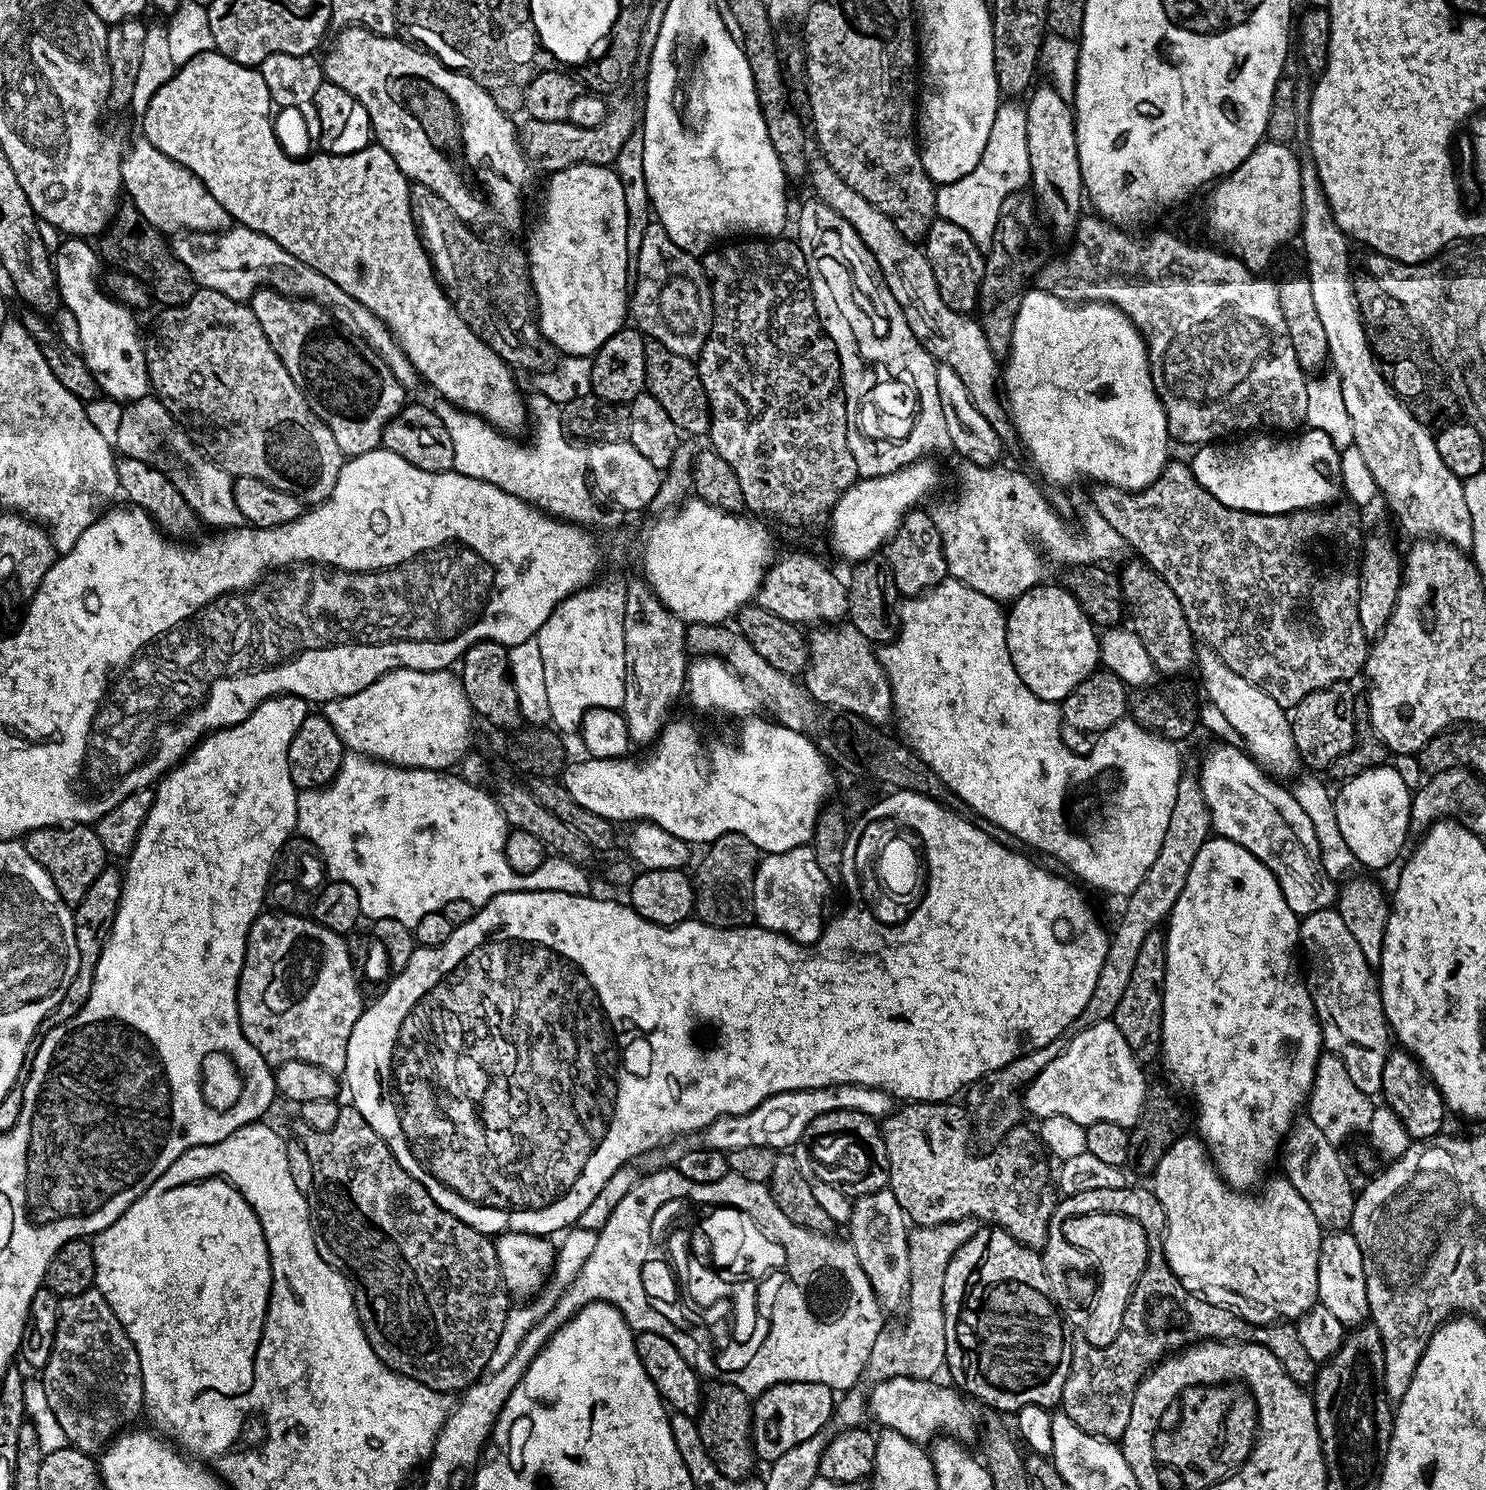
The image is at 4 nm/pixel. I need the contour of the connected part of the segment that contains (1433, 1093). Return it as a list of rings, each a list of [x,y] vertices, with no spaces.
[[[1396,1046],[1386,1058],[1386,1066],[1382,1066],[1382,1086],[1379,1095],[1390,1111],[1401,1120],[1413,1141],[1430,1140],[1441,1135],[1444,1124],[1446,1105],[1438,1086],[1430,1079],[1423,1066],[1416,1061],[1412,1053],[1405,1048]]]

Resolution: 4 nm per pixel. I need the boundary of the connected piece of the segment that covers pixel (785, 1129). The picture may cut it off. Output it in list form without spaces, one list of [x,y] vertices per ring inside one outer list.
[[[835,1084],[829,1088],[803,1088],[797,1092],[780,1092],[764,1099],[746,1115],[723,1116],[700,1128],[687,1132],[661,1147],[659,1154],[665,1165],[674,1166],[682,1155],[694,1149],[718,1149],[732,1151],[745,1146],[762,1146],[773,1150],[792,1150],[801,1139],[807,1137],[810,1122],[830,1114],[834,1110],[854,1110],[873,1118],[883,1118],[894,1111],[894,1097],[883,1088],[871,1088],[861,1084]]]

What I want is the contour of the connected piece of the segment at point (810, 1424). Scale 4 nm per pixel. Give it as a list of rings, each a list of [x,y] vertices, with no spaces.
[[[822,1382],[778,1383],[761,1392],[753,1401],[752,1444],[757,1459],[771,1464],[788,1450],[794,1450],[798,1442],[814,1438],[814,1434],[829,1427],[837,1397],[834,1389]]]

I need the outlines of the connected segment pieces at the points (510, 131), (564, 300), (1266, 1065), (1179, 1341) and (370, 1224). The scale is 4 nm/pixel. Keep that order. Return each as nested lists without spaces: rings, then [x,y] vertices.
[[[344,26],[339,29],[339,32],[340,37],[333,42],[328,57],[323,57],[322,60],[325,81],[334,86],[342,86],[342,90],[346,90],[346,94],[352,96],[362,112],[364,108],[373,130],[376,131],[375,143],[381,144],[392,155],[394,162],[398,162],[398,170],[402,170],[402,174],[408,177],[412,184],[421,184],[426,186],[426,190],[434,190],[434,194],[438,194],[438,198],[442,198],[442,202],[446,202],[446,206],[454,210],[456,217],[473,229],[481,230],[480,228],[492,228],[495,224],[501,224],[508,232],[518,231],[520,219],[524,216],[524,191],[527,190],[528,183],[532,180],[534,168],[520,146],[517,125],[515,123],[512,125],[513,117],[503,112],[494,102],[494,98],[490,98],[490,94],[486,94],[486,90],[482,90],[471,76],[455,68],[449,68],[438,57],[419,46],[413,46],[411,43],[403,44],[396,36],[379,36],[368,28],[359,26]]]
[[[579,164],[547,177],[548,189],[544,192],[544,217],[532,228],[526,243],[528,279],[534,297],[534,311],[540,326],[540,333],[564,356],[592,356],[620,328],[625,327],[630,316],[630,252],[628,256],[628,196],[620,181],[617,169],[603,164]]]
[[[1216,836],[1209,838],[1200,850],[1197,857],[1194,858],[1194,864],[1190,868],[1189,877],[1186,878],[1185,889],[1182,890],[1178,902],[1174,902],[1172,912],[1166,917],[1166,978],[1164,979],[1164,1013],[1162,1014],[1162,1034],[1160,1035],[1160,1056],[1164,1060],[1164,1068],[1172,1075],[1172,1080],[1184,1092],[1189,1092],[1192,1095],[1192,1100],[1196,1103],[1196,1128],[1199,1139],[1203,1140],[1205,1148],[1208,1149],[1209,1157],[1213,1164],[1216,1165],[1216,1170],[1224,1179],[1224,1183],[1230,1188],[1237,1190],[1252,1190],[1257,1187],[1256,1183],[1260,1179],[1265,1179],[1264,1171],[1271,1166],[1272,1163],[1277,1163],[1278,1153],[1282,1148],[1282,1141],[1292,1131],[1292,1125],[1297,1123],[1298,1115],[1296,1111],[1303,1109],[1309,1102],[1309,1096],[1312,1092],[1312,1085],[1315,1082],[1316,1064],[1319,1062],[1322,1055],[1322,1041],[1320,1039],[1320,1023],[1316,1017],[1314,1010],[1314,1002],[1312,1001],[1312,993],[1306,983],[1305,977],[1302,975],[1302,968],[1296,965],[1296,952],[1298,956],[1298,945],[1300,943],[1300,920],[1294,914],[1294,910],[1290,910],[1290,906],[1286,906],[1286,898],[1282,894],[1282,890],[1278,886],[1278,882],[1274,878],[1274,874],[1262,862],[1258,862],[1258,858],[1254,858],[1254,854],[1250,854],[1250,850],[1246,850],[1242,846],[1238,846],[1238,842],[1230,842],[1226,838]]]
[[[1158,1246],[1151,1247],[1148,1255],[1148,1263],[1137,1281],[1132,1296],[1129,1298],[1122,1318],[1121,1332],[1112,1345],[1105,1348],[1096,1348],[1085,1340],[1083,1336],[1076,1336],[1070,1342],[1072,1353],[1071,1370],[1068,1372],[1066,1385],[1063,1387],[1061,1400],[1062,1410],[1084,1432],[1095,1436],[1102,1436],[1106,1440],[1119,1441],[1123,1437],[1126,1426],[1130,1422],[1130,1410],[1132,1399],[1136,1393],[1136,1387],[1141,1380],[1148,1375],[1150,1369],[1159,1364],[1169,1354],[1177,1350],[1183,1350],[1197,1342],[1243,1342],[1246,1344],[1260,1344],[1263,1348],[1269,1348],[1282,1362],[1286,1374],[1294,1378],[1294,1382],[1301,1386],[1308,1386],[1315,1381],[1318,1371],[1318,1361],[1310,1358],[1306,1350],[1302,1350],[1302,1342],[1298,1342],[1296,1325],[1292,1322],[1276,1322],[1280,1324],[1256,1324],[1243,1320],[1236,1312],[1223,1308],[1220,1304],[1211,1304],[1200,1296],[1195,1296],[1193,1289],[1174,1274],[1164,1256],[1163,1249]]]
[[[341,1107],[338,1122],[334,1122],[330,1130],[325,1132],[308,1130],[305,1133],[302,1146],[310,1154],[310,1162],[314,1170],[314,1186],[312,1187],[314,1195],[310,1200],[310,1212],[312,1227],[316,1229],[316,1249],[318,1254],[322,1254],[324,1261],[327,1264],[333,1264],[351,1284],[352,1303],[356,1309],[356,1317],[360,1320],[360,1327],[363,1328],[377,1361],[392,1369],[393,1372],[397,1372],[399,1376],[405,1376],[445,1394],[455,1393],[455,1388],[463,1390],[468,1385],[477,1383],[492,1363],[492,1355],[498,1346],[502,1326],[506,1326],[510,1307],[510,1293],[504,1287],[504,1280],[500,1276],[493,1237],[466,1226],[466,1222],[454,1218],[454,1214],[439,1208],[432,1195],[428,1193],[427,1187],[416,1177],[406,1174],[406,1170],[402,1170],[402,1166],[393,1158],[392,1151],[388,1149],[386,1142],[377,1134],[374,1126],[370,1126],[366,1118],[358,1114],[356,1108]]]

